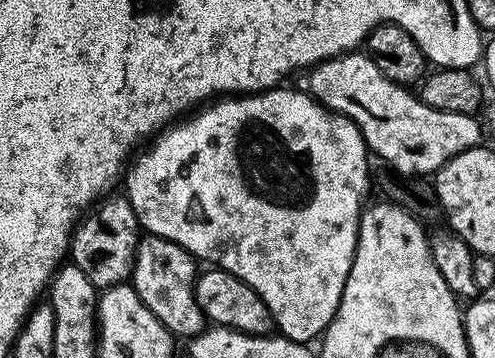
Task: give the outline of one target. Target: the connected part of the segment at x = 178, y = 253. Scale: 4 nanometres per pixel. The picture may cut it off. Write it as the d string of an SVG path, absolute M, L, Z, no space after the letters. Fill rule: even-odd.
M140 236L129 283L135 288L145 307L149 307L149 311L153 311L157 319L161 319L163 326L179 339L194 339L205 328L205 318L201 307L197 307L195 298L195 265L197 266L196 258L177 243L164 237Z

